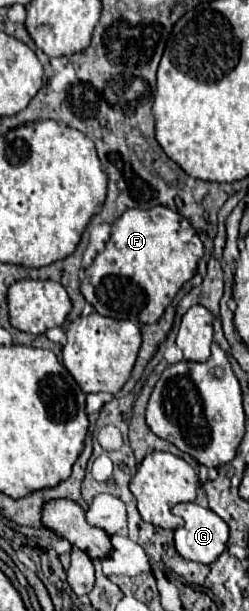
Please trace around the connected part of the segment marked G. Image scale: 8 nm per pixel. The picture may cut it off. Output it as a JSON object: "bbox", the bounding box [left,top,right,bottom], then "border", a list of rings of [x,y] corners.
{"bbox":[173,503,229,565],"border":[[[181,503],[181,505],[175,505],[173,507],[173,513],[179,515],[179,517],[183,517],[183,521],[185,521],[185,525],[175,531],[175,547],[177,547],[177,553],[183,559],[209,565],[209,563],[213,563],[227,549],[229,527],[211,509],[201,507],[199,503]]]}

